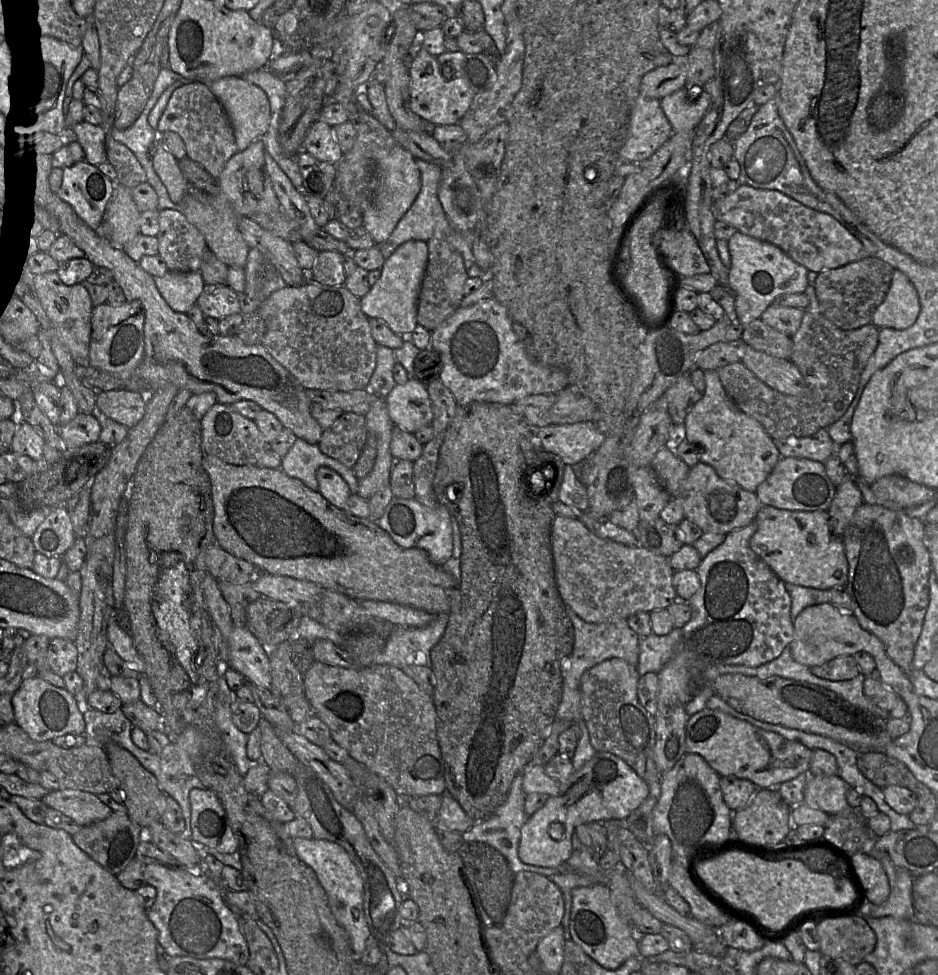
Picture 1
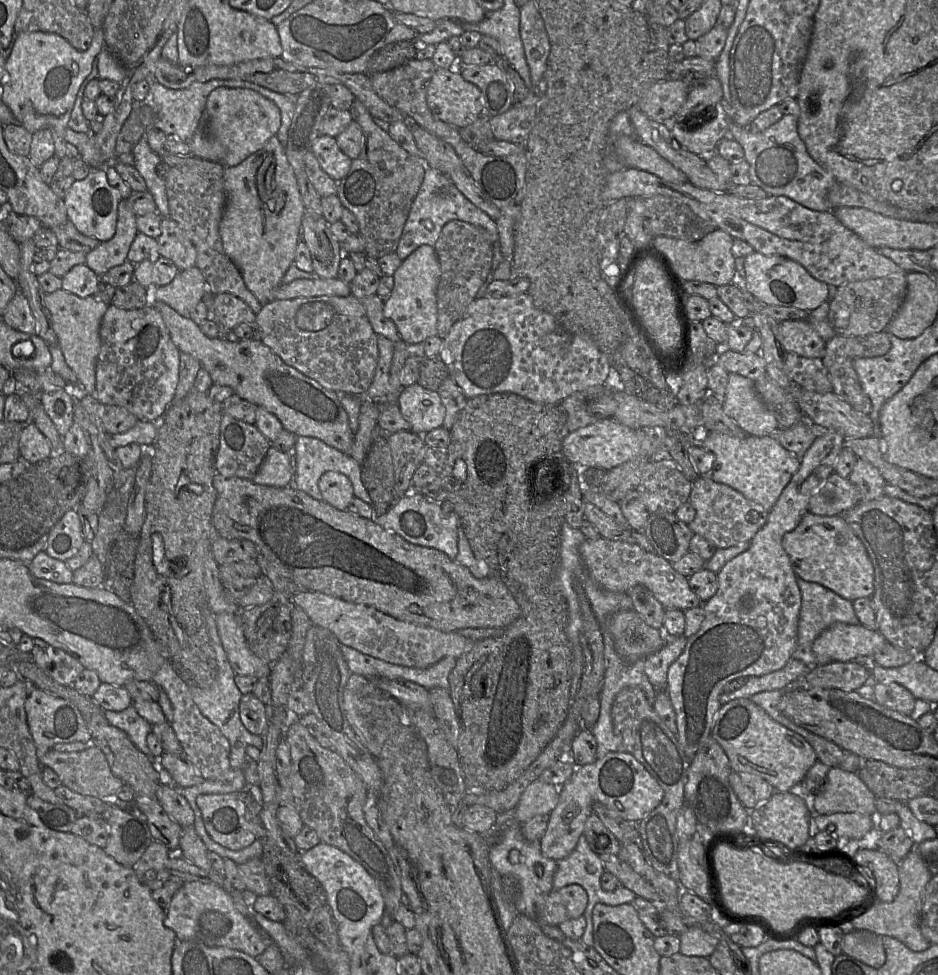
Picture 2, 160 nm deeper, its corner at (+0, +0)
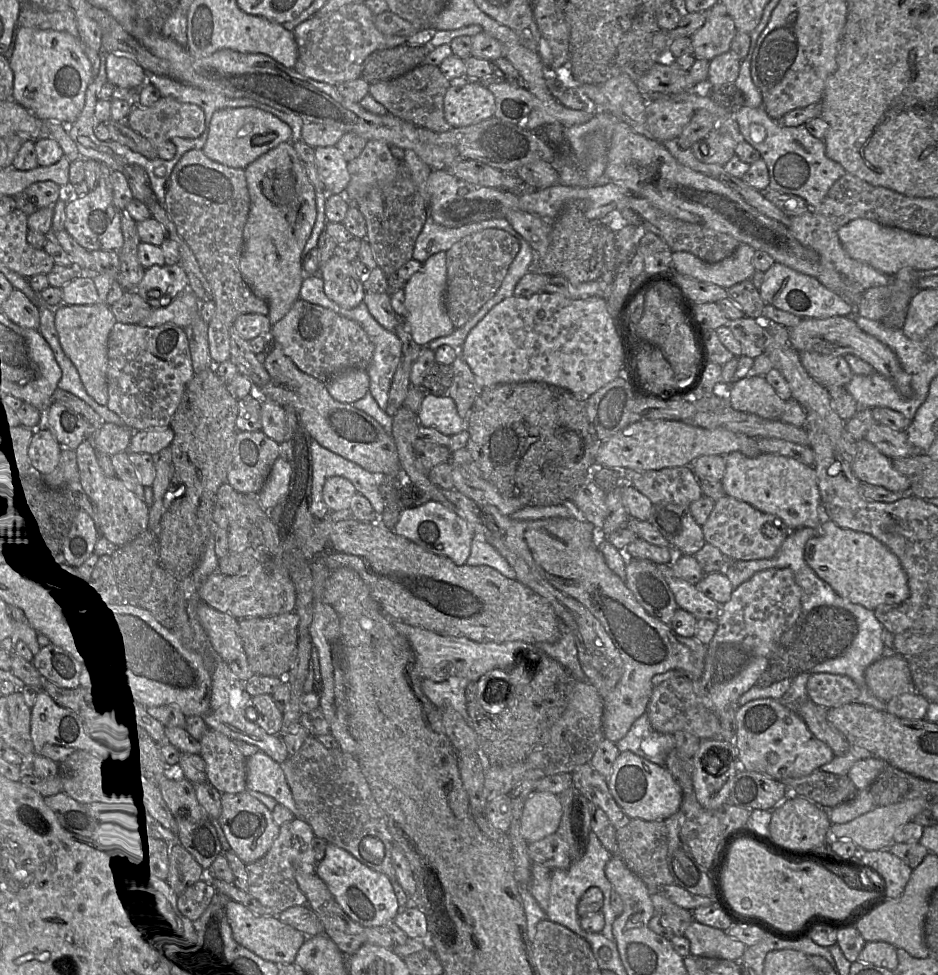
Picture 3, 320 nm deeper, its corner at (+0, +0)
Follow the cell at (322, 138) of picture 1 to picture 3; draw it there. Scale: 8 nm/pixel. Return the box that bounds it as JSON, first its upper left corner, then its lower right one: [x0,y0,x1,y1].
[314,146,350,194]

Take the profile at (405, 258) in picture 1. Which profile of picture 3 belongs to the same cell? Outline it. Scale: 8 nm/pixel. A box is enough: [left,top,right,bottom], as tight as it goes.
[403,251,455,347]

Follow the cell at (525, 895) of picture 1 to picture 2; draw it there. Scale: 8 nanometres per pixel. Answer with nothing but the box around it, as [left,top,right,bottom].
[536,884,588,926]

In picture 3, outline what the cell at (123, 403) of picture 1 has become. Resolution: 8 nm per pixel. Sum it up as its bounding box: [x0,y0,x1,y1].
[89,423,133,456]

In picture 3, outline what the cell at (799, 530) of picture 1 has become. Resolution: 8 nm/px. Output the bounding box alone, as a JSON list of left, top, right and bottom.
[804,519,910,611]

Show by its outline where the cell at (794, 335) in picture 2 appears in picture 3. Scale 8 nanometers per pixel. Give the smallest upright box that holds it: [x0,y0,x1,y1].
[800,351,854,386]

